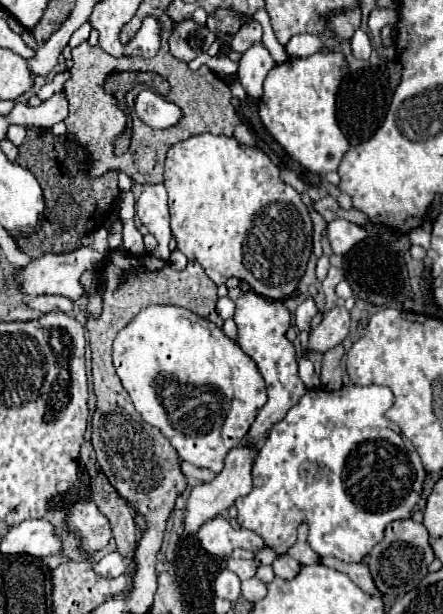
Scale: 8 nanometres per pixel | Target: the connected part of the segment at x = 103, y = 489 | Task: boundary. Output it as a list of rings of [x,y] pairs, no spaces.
[[[86,439],[80,449],[80,461],[86,465],[86,471],[90,475],[91,498],[98,505],[98,509],[106,515],[106,519],[112,525],[112,533],[118,545],[118,553],[126,557],[128,563],[128,575],[134,571],[134,549],[136,549],[136,525],[134,525],[134,513],[128,509],[126,501],[112,489],[112,485],[106,481],[104,473],[98,469],[96,453]]]

